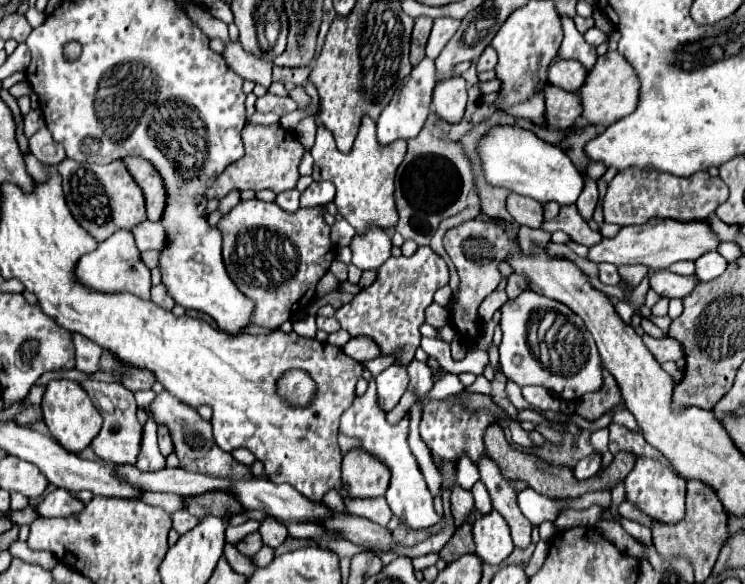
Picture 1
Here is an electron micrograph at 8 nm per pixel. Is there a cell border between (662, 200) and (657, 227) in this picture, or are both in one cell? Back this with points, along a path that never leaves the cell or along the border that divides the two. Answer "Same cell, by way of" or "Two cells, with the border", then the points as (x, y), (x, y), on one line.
Two cells, with the border (622, 227), (645, 224), (646, 222), (648, 222), (648, 220), (651, 220), (655, 217), (677, 220), (680, 222), (707, 220)

